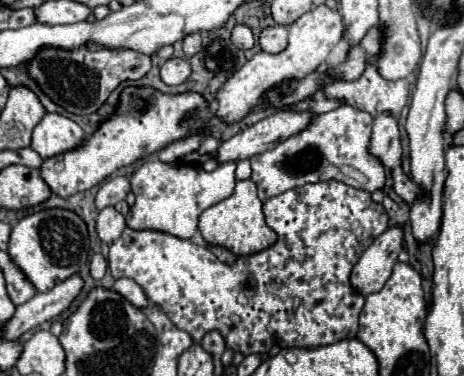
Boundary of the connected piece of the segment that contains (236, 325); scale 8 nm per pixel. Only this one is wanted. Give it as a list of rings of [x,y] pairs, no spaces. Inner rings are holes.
[[[328,180],[292,188],[266,200],[264,216],[266,224],[278,234],[278,240],[262,252],[240,256],[234,264],[220,262],[208,246],[198,246],[158,230],[132,230],[126,226],[122,236],[110,244],[108,264],[112,276],[136,280],[148,298],[196,342],[200,342],[204,332],[218,330],[226,340],[226,348],[242,352],[244,356],[266,354],[274,344],[282,348],[318,348],[344,338],[356,338],[364,296],[350,286],[350,274],[362,252],[388,228],[384,206],[372,202],[370,194],[364,190]]]

